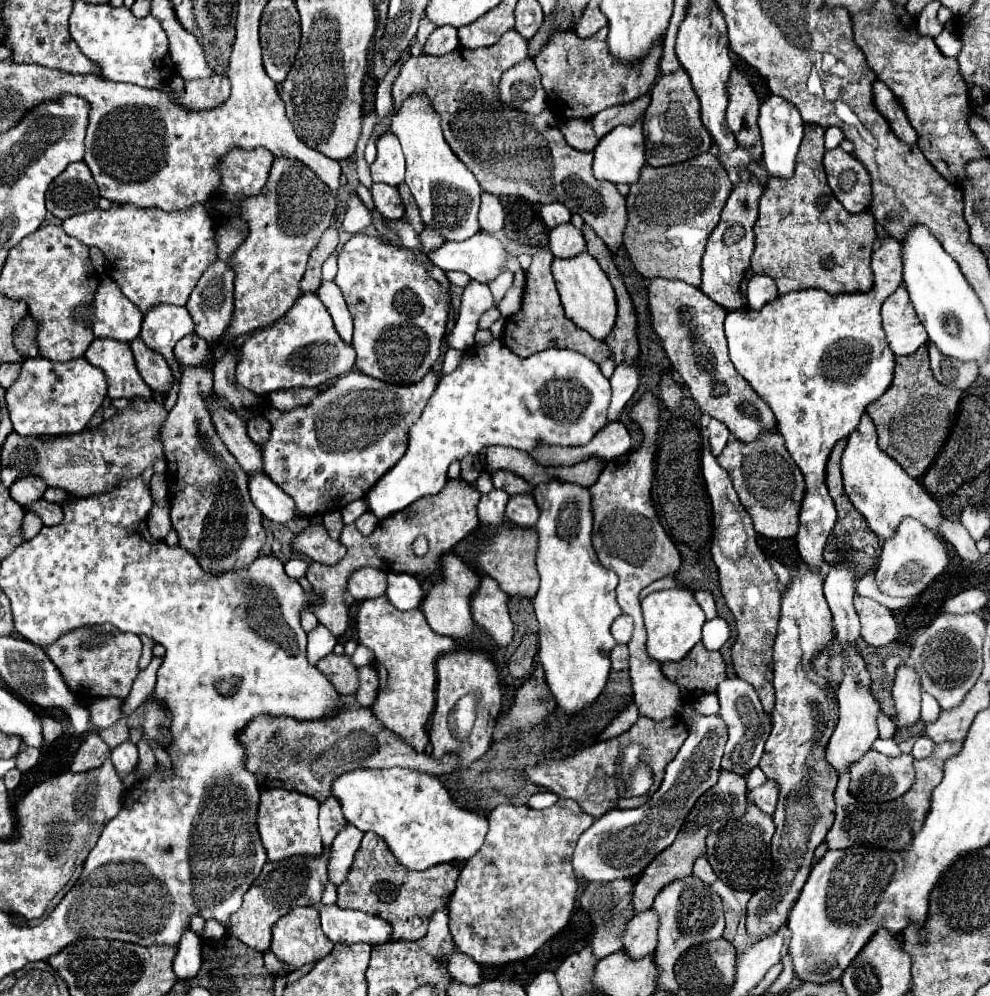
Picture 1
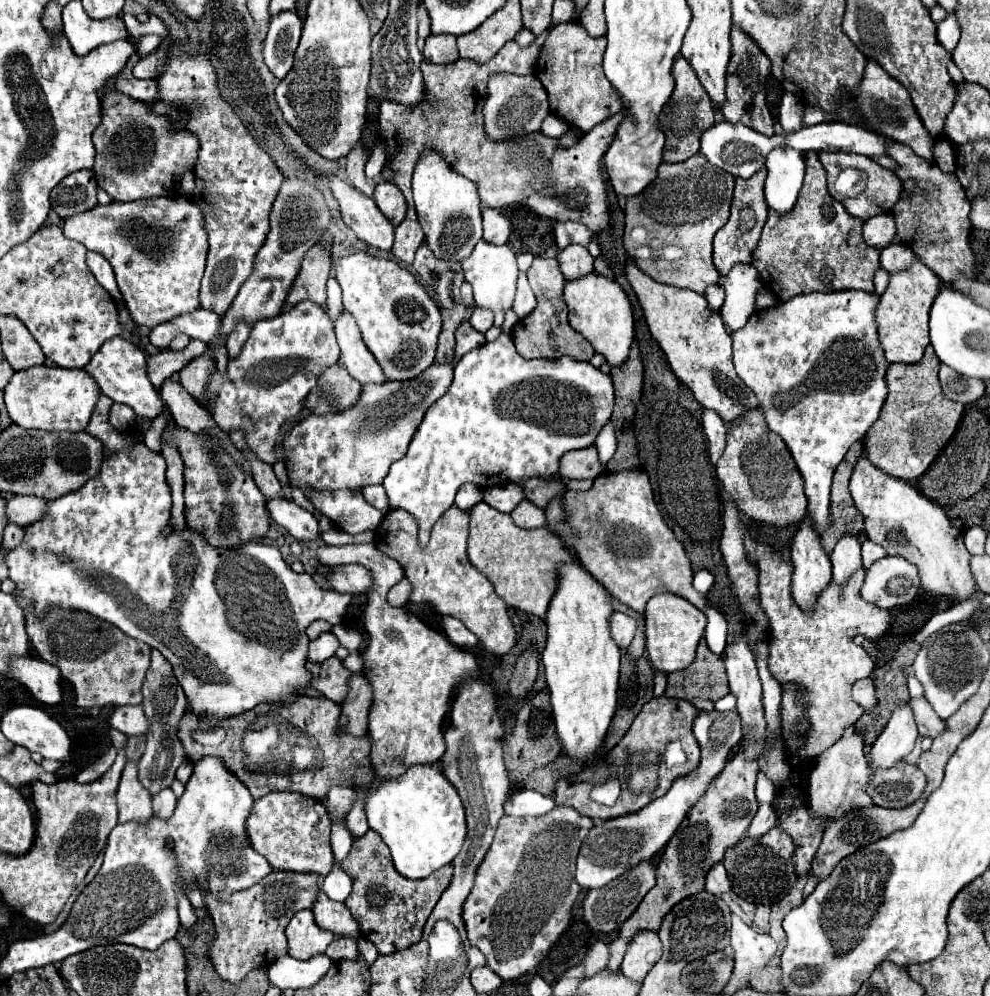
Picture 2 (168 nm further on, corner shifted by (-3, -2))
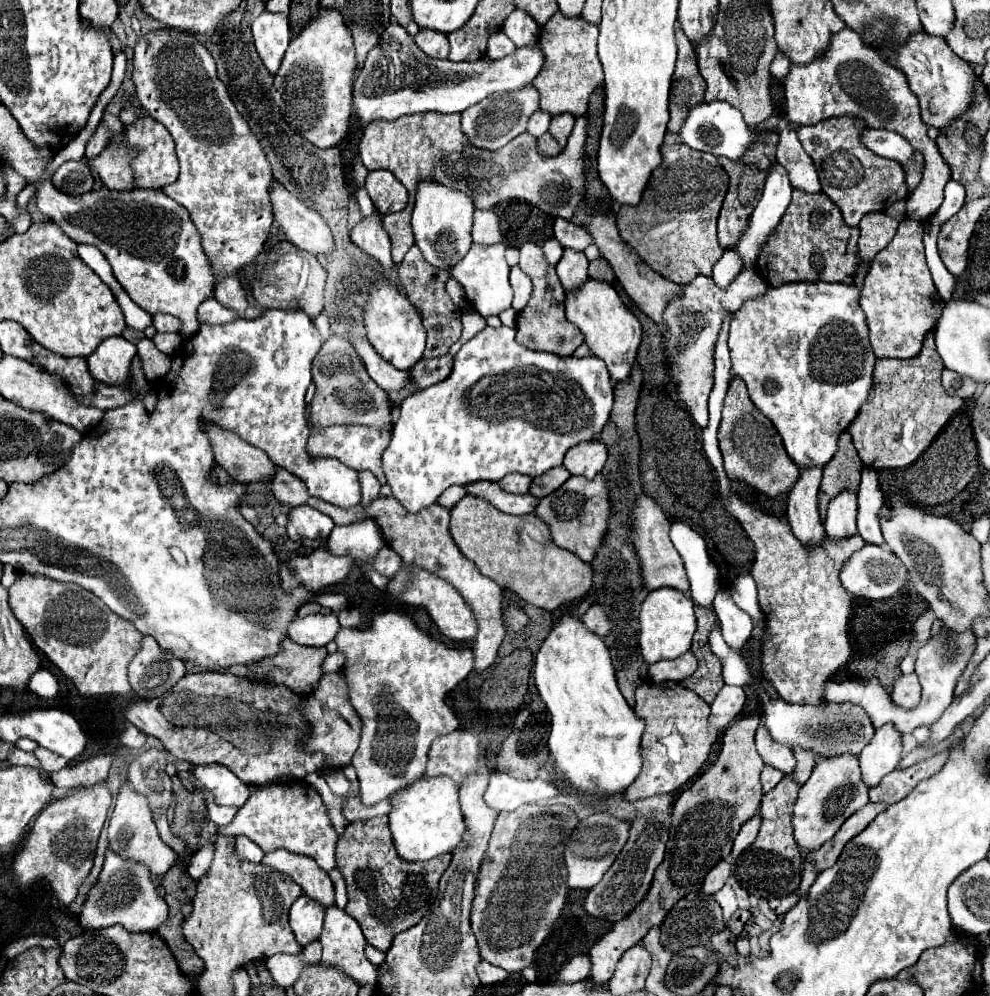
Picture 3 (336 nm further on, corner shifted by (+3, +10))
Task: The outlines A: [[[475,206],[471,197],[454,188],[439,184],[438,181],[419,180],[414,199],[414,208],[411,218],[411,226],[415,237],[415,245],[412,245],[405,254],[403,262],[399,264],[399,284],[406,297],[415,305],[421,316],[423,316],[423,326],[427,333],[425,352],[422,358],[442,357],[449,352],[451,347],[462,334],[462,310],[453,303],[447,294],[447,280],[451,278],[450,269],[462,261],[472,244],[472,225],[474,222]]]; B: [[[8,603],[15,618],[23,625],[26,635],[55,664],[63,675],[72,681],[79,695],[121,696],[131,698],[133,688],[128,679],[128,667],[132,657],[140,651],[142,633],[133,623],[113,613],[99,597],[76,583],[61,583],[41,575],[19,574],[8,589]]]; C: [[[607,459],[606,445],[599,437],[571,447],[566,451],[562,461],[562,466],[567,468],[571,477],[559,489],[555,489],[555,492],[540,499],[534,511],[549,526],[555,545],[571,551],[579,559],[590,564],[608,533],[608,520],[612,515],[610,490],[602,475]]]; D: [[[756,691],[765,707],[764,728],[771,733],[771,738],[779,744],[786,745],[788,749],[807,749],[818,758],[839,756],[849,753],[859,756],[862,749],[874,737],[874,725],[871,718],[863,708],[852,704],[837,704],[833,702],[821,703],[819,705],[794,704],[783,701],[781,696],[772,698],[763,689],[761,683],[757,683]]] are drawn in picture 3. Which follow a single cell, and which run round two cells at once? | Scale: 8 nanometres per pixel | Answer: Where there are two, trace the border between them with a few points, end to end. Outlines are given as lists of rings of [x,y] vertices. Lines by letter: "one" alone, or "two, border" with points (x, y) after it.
A: two, border (415, 244), (429, 263), (449, 269)
B: one
C: two, border (601, 472), (592, 479), (581, 475), (571, 476)
D: one

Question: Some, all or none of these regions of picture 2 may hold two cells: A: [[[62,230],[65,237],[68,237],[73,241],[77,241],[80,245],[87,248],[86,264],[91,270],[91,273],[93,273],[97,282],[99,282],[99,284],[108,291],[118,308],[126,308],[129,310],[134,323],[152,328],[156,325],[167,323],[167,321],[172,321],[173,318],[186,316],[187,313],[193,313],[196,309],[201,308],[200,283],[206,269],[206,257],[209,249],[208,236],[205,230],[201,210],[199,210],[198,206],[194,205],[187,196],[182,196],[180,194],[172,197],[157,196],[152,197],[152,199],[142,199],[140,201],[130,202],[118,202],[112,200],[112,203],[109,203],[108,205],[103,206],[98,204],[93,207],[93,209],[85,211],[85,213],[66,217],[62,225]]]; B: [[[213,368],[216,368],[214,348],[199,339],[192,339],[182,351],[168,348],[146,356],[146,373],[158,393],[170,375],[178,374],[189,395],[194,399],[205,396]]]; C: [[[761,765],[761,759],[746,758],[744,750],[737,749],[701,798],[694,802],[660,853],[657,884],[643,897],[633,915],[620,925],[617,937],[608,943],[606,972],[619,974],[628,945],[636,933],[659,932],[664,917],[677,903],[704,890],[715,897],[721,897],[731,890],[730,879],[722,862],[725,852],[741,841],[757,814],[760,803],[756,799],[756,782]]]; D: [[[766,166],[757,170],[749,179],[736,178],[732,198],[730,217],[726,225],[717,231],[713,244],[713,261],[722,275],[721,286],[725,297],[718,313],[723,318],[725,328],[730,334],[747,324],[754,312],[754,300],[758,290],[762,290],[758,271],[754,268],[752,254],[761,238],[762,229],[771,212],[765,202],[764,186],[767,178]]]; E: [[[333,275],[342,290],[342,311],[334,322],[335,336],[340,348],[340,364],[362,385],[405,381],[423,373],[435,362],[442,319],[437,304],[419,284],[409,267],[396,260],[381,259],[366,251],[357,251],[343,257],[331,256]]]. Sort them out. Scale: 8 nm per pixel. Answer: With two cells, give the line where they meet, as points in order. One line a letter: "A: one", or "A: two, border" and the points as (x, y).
A: two, border (88, 251), (98, 252), (110, 264), (116, 285), (126, 307)
B: two, border (209, 347), (202, 355), (195, 356), (178, 374)
C: two, border (721, 863), (717, 862), (706, 873), (705, 889)
D: two, border (749, 262), (737, 262), (724, 277)
E: two, border (344, 310), (352, 316), (363, 344), (389, 380)

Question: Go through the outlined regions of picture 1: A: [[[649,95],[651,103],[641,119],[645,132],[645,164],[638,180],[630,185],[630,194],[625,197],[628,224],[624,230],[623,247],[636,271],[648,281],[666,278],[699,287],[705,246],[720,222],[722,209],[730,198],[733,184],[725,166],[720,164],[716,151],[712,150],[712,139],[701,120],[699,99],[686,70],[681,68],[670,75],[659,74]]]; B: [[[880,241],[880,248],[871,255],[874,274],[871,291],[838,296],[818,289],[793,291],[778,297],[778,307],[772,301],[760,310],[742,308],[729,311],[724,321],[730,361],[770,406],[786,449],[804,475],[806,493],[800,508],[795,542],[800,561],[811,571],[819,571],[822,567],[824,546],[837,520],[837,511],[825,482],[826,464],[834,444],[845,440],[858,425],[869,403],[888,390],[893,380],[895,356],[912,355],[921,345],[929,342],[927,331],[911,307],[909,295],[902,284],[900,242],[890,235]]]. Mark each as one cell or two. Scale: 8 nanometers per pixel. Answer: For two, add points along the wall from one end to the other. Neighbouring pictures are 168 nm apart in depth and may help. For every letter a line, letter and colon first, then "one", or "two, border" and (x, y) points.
A: two, border (711, 150), (709, 149), (692, 158), (664, 166), (655, 167), (644, 164)
B: two, border (901, 283), (880, 306), (882, 330), (894, 356)

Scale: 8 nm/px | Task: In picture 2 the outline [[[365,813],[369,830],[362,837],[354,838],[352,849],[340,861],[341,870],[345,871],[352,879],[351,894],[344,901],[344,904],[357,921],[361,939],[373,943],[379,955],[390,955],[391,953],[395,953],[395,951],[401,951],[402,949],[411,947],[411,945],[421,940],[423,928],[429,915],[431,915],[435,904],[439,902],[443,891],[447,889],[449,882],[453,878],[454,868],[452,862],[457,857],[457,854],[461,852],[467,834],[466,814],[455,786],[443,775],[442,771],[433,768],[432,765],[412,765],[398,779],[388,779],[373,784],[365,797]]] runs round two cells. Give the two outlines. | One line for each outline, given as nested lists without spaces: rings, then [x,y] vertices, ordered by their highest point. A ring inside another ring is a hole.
[[[412,765],[398,779],[373,784],[365,797],[365,813],[369,828],[388,845],[395,869],[407,879],[423,879],[452,864],[467,834],[465,809],[457,789],[432,765]]]
[[[370,828],[362,837],[354,838],[352,849],[340,861],[340,866],[341,870],[352,879],[351,894],[344,904],[357,921],[361,939],[373,943],[379,955],[390,955],[395,951],[411,947],[421,940],[424,925],[435,908],[435,904],[439,902],[443,891],[449,886],[454,873],[453,864],[449,864],[423,879],[414,880],[401,876],[401,873],[395,869],[388,845],[383,842],[381,835]]]

